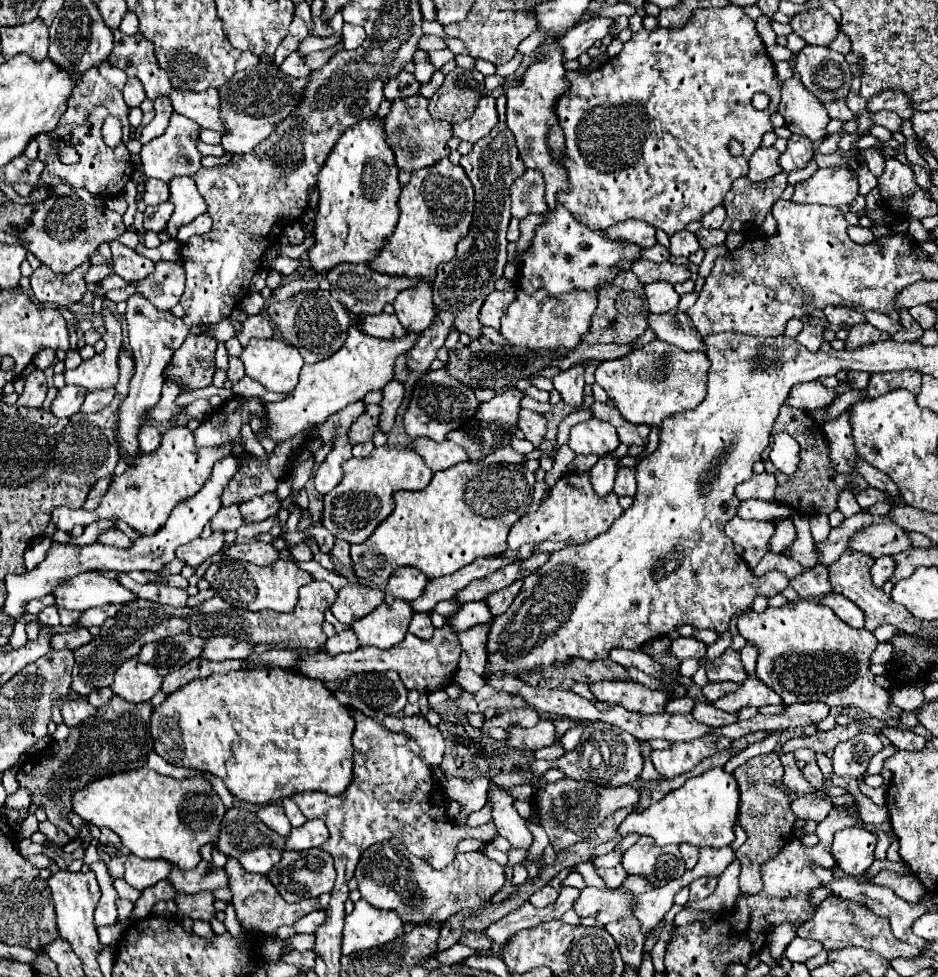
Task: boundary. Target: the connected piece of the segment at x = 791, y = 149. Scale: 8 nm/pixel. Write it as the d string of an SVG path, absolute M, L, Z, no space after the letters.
M792 135L788 139L788 149L780 155L778 163L786 173L790 173L794 169L806 167L808 161L812 159L812 153L814 153L814 147L812 147L812 141L808 141L808 137Z

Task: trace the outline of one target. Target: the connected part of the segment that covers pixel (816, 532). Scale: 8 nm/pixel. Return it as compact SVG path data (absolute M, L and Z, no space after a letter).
M812 515L810 517L810 527L812 527L814 541L824 541L824 537L828 537L828 533L830 533L828 515Z

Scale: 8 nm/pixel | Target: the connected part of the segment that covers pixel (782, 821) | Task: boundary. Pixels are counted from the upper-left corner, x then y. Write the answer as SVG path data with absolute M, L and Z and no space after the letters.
M776 751L756 755L734 771L734 777L740 787L740 827L748 835L746 843L736 851L736 857L742 863L740 891L746 893L762 891L760 867L772 857L776 857L784 849L784 845L794 837L796 815L790 809L788 791L782 789L782 765L776 755Z

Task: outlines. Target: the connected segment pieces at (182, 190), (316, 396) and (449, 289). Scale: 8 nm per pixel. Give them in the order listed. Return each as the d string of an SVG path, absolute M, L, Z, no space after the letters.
M176 177L176 181L170 181L168 185L170 185L170 201L174 203L176 209L172 213L172 221L168 223L166 231L172 237L176 237L182 225L188 225L198 215L208 213L208 205L204 197L198 193L192 177Z
M350 325L346 343L340 351L336 351L336 355L314 365L304 365L296 389L286 393L282 401L264 405L264 429L254 433L256 439L268 437L274 443L280 443L298 433L306 435L352 401L362 401L368 391L380 391L394 379L394 359L412 349L416 337L416 333L408 333L404 339L374 339L362 333L356 325Z
M496 123L488 137L474 143L474 149L460 159L466 175L470 177L476 193L476 213L468 237L460 241L456 257L448 265L440 265L438 277L432 283L434 305L438 311L450 311L454 315L454 327L460 333L468 333L472 339L480 335L478 313L486 297L494 291L494 281L502 277L506 265L506 227L510 221L508 193L510 185L520 173L526 171L524 161L516 149L516 141L504 123Z

